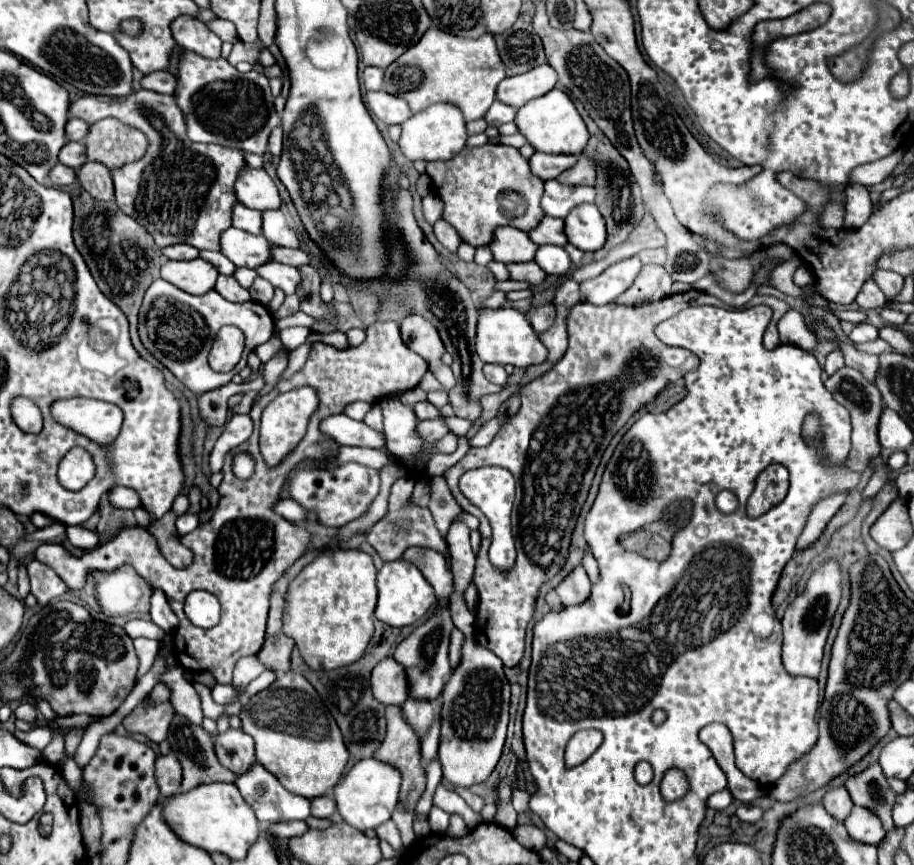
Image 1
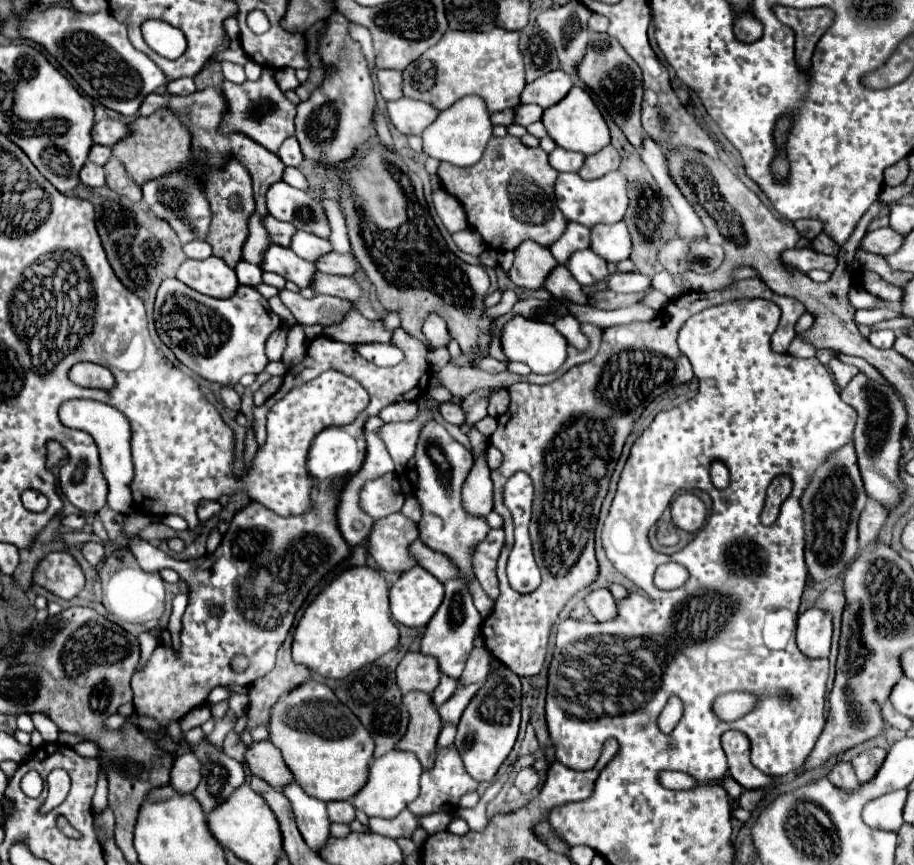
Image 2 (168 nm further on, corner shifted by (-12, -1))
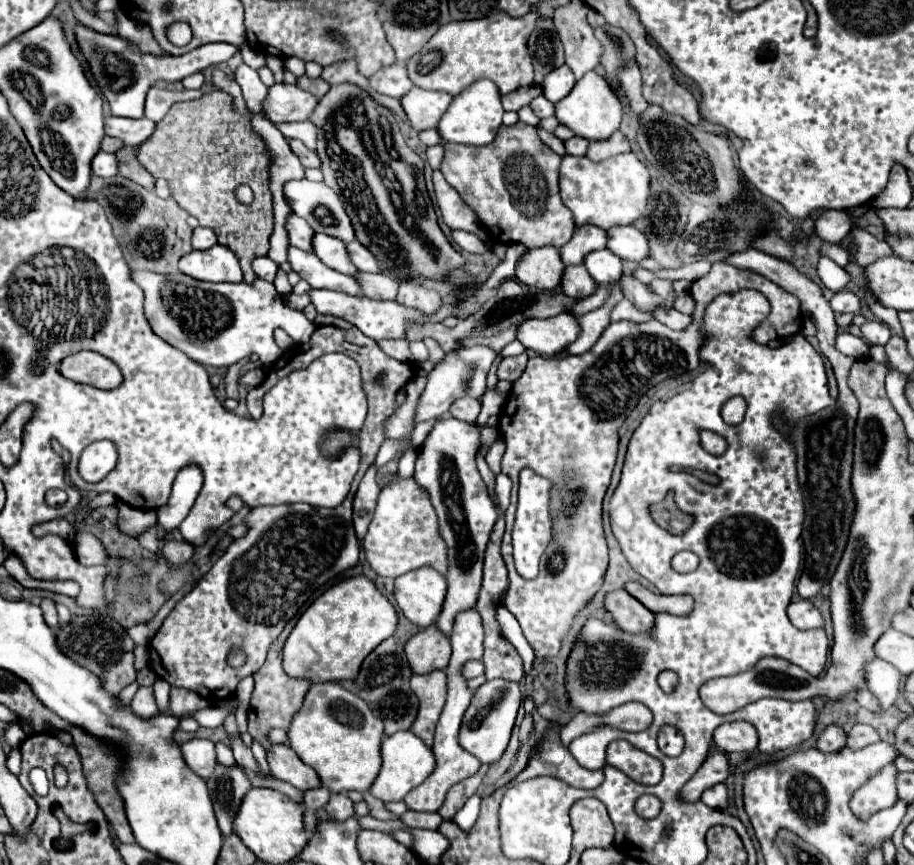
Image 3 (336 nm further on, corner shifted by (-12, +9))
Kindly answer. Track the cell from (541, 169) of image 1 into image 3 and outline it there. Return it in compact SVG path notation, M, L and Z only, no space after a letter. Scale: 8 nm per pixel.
M574 136L574 138L566 140L564 144L566 144L566 152L568 152L568 154L572 154L572 156L584 156L584 154L586 154L586 150L588 150L588 140L578 138L578 136Z

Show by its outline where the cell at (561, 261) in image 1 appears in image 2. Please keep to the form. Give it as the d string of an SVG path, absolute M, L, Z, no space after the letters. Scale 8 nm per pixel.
M588 248L586 252L574 252L574 256L570 256L570 260L566 262L566 268L584 286L594 286L606 280L608 276L606 260L602 260L598 254L594 254Z

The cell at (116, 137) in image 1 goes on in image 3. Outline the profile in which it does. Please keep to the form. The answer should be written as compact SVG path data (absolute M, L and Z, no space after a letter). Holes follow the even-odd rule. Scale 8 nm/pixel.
M210 92L198 100L176 102L166 118L156 124L154 134L138 148L140 164L156 178L164 178L170 188L174 200L192 216L198 218L200 226L212 228L218 236L218 244L228 246L236 258L240 260L244 282L254 282L256 274L250 262L258 256L268 254L268 240L274 228L274 214L272 214L272 194L270 194L270 152L262 138L252 130L250 118L238 114L234 110L234 100L226 92ZM238 186L250 186L254 190L252 204L240 204L236 200Z

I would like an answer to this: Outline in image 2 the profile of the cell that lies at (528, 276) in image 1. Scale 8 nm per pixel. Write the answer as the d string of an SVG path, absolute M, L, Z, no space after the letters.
M556 266L554 272L550 272L550 278L546 278L544 288L548 292L552 292L554 296L568 298L568 300L572 300L576 304L584 304L586 302L582 286L574 280L574 276L568 272L566 266Z

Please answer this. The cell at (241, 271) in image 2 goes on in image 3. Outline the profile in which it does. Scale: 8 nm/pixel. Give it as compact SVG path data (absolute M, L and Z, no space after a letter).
M262 256L262 258L256 258L254 260L254 272L258 274L260 280L266 280L266 282L274 282L276 278L276 272L278 272L278 264L274 264L270 258Z

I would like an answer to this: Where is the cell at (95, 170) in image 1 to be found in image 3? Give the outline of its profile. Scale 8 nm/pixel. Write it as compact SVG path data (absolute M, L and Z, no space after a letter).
M124 146L122 150L116 152L116 156L118 156L118 166L120 166L120 174L126 176L126 178L130 178L130 180L134 180L134 182L138 182L140 186L144 186L144 188L148 188L148 190L154 190L154 182L156 182L156 180L154 180L154 176L138 162L136 154L138 154L138 148L134 148L134 146Z

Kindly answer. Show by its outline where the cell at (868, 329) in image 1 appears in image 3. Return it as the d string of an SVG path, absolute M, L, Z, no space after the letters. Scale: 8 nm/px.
M866 322L864 326L860 326L860 330L868 344L884 346L892 338L892 332L890 332L888 324L884 324L884 322Z

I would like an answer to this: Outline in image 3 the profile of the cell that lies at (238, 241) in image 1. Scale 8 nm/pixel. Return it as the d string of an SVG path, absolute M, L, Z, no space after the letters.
M290 246L288 262L292 264L292 270L296 270L300 274L300 278L306 280L312 288L346 292L350 296L364 296L356 278L344 276L344 274L328 268L326 264L320 262L320 258L316 258L316 254L308 254L304 250Z

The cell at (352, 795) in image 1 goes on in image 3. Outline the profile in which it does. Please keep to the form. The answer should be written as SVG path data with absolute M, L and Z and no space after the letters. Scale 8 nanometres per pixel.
M402 730L398 734L392 734L384 738L382 742L382 770L372 784L370 792L380 798L382 802L396 802L402 800L412 788L420 786L436 768L436 760L432 754L432 748L426 746L422 740L418 740L412 730Z

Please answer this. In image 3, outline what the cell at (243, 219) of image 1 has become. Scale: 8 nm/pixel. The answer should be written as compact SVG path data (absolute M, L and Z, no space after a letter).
M292 216L286 224L288 228L288 238L290 238L290 244L296 246L296 248L302 248L302 250L308 250L312 252L312 238L314 238L314 230L310 228L310 224L298 216Z

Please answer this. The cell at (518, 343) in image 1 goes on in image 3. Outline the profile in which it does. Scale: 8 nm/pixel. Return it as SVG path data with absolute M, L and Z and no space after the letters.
M558 314L544 320L526 320L516 338L542 356L556 356L580 336L580 324L572 314Z

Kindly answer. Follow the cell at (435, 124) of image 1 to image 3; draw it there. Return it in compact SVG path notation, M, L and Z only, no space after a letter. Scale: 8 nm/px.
M478 80L470 84L466 90L462 90L458 96L454 96L450 108L442 116L438 130L444 142L458 142L458 144L468 144L468 146L484 146L490 144L502 126L502 94L498 86L490 80Z

